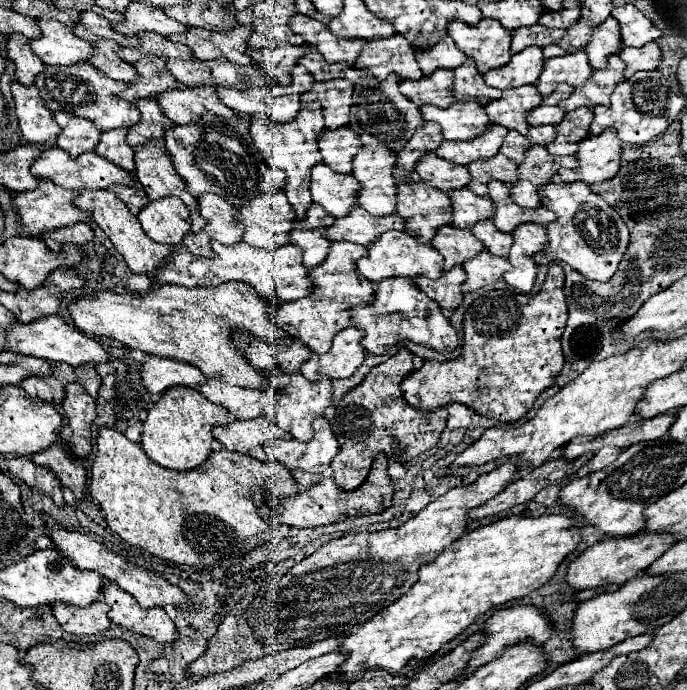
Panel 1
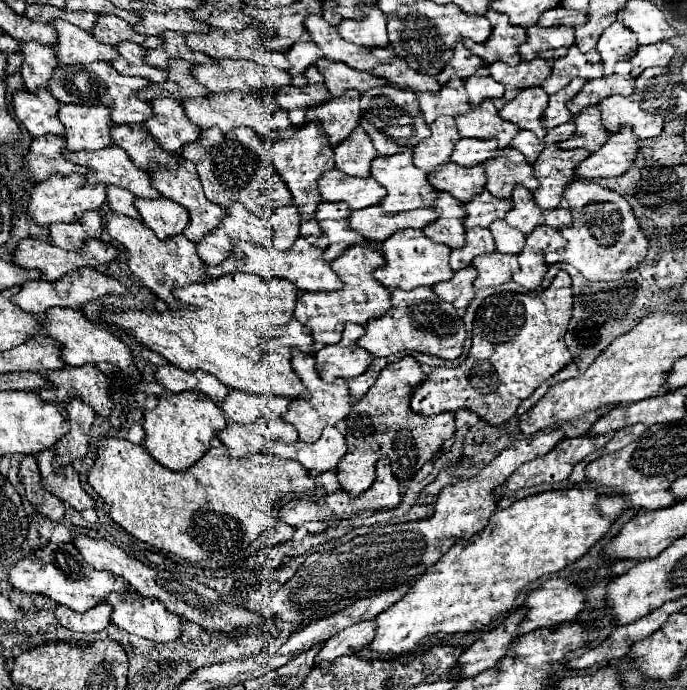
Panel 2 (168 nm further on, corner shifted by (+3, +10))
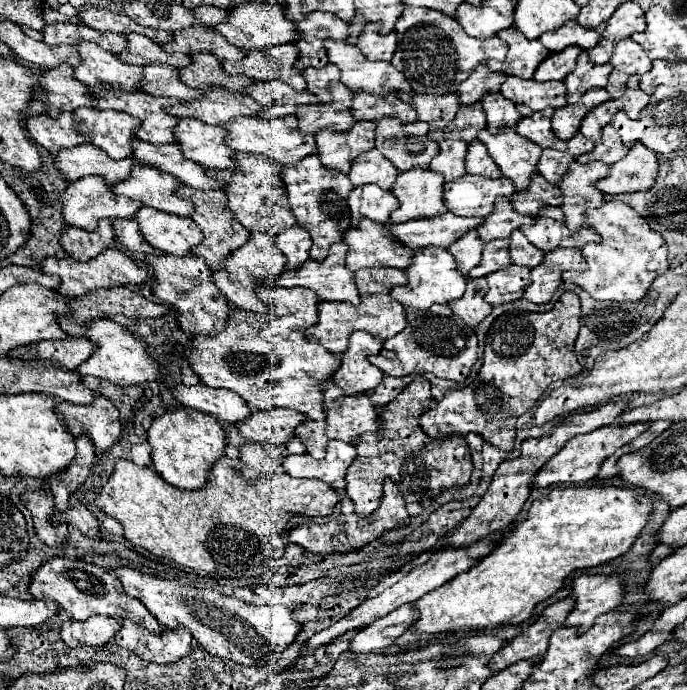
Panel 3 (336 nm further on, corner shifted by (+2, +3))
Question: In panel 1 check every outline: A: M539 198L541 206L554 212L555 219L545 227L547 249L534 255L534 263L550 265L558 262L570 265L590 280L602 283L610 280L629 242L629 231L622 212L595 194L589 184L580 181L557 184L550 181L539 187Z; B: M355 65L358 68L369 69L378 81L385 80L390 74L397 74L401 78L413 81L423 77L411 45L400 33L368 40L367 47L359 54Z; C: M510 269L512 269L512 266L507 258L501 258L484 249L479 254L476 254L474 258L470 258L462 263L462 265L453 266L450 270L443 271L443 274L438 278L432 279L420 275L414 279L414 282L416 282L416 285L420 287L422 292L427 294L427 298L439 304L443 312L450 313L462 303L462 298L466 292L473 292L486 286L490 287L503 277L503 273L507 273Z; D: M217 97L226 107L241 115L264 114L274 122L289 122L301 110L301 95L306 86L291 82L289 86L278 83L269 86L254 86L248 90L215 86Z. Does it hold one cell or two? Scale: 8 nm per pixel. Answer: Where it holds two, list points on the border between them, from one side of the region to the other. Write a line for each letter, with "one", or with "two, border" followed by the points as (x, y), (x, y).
A: one
B: one
C: two, border (461, 265), (466, 277), (459, 287), (464, 293)
D: one

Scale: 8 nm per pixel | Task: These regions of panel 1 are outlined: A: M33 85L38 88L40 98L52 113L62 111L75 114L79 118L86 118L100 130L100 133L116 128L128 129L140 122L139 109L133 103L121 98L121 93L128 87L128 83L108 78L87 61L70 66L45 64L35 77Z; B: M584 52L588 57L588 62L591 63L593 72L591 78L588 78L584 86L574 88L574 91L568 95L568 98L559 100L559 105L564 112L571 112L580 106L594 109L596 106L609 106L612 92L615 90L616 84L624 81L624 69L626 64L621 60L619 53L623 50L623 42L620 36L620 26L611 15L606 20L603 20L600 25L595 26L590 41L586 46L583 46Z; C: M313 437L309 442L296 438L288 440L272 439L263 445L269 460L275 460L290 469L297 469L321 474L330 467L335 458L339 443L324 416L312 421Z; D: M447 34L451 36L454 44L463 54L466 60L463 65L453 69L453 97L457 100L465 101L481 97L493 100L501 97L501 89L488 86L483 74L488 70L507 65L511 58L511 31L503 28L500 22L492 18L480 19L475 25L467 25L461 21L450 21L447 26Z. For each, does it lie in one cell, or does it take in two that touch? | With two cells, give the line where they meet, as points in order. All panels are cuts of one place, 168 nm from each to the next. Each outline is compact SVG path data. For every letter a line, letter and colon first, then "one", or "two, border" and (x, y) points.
A: one
B: two, border (618, 55), (612, 53), (606, 58), (606, 64), (603, 68), (593, 70)
C: one
D: two, border (466, 57), (469, 56), (472, 59), (475, 63), (475, 68), (482, 75)

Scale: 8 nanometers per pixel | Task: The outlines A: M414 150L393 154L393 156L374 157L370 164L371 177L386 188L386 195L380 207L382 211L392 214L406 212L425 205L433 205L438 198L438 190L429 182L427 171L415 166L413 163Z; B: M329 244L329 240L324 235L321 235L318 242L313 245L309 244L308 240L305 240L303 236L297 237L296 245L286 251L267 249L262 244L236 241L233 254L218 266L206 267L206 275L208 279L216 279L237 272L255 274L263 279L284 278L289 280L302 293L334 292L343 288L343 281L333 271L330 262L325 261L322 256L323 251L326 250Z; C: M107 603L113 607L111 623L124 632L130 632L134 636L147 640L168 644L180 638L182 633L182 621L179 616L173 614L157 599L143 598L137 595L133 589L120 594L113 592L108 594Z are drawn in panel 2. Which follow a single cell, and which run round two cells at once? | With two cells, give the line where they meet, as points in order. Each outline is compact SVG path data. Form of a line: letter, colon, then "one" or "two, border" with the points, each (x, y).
A: one
B: one
C: one

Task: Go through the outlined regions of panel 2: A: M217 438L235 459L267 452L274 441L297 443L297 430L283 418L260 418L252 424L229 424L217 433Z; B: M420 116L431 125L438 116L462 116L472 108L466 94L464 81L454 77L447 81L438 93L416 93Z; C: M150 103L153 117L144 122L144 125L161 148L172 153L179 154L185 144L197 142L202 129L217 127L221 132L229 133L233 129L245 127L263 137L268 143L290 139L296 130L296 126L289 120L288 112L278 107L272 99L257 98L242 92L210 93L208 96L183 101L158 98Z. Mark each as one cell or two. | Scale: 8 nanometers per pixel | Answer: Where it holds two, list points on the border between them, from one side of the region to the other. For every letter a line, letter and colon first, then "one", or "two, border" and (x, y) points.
A: one
B: one
C: two, border (182, 101), (181, 106), (184, 113), (201, 129)

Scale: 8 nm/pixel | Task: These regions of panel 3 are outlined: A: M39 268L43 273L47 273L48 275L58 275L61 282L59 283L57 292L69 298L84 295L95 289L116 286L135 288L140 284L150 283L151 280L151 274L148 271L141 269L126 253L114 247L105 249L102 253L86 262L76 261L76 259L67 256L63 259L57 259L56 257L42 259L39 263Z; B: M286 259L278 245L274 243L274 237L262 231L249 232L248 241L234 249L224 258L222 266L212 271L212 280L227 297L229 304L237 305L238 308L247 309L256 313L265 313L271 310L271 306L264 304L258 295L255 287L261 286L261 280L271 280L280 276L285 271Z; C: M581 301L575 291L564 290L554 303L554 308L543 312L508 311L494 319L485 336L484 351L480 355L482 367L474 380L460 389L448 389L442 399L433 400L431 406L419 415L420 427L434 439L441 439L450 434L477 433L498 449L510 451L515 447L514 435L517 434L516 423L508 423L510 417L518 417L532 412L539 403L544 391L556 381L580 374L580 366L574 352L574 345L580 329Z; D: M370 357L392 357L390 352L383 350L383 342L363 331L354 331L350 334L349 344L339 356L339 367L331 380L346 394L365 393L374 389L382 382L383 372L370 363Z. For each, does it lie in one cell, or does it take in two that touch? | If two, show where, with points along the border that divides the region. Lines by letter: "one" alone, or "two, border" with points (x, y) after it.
A: one
B: one
C: one
D: one

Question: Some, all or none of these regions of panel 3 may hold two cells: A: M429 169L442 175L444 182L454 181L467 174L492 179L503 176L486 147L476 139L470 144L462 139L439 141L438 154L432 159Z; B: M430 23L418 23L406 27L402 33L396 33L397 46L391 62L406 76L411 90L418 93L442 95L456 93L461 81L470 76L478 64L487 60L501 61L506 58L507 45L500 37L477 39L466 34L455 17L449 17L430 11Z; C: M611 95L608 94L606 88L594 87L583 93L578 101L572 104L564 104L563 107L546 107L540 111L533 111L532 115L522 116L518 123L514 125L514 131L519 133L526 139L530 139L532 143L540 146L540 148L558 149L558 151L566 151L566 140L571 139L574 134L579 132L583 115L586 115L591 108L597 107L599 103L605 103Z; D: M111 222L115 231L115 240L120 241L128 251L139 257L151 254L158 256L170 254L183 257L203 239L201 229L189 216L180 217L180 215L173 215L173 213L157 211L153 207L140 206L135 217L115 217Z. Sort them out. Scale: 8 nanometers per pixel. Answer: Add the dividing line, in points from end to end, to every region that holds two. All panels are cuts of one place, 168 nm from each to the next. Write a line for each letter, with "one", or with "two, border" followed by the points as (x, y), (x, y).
A: two, border (468, 144), (464, 158), (464, 169), (467, 173)
B: one
C: two, border (555, 108), (550, 120), (551, 130), (565, 141)
D: two, border (135, 217), (141, 234), (162, 253)

